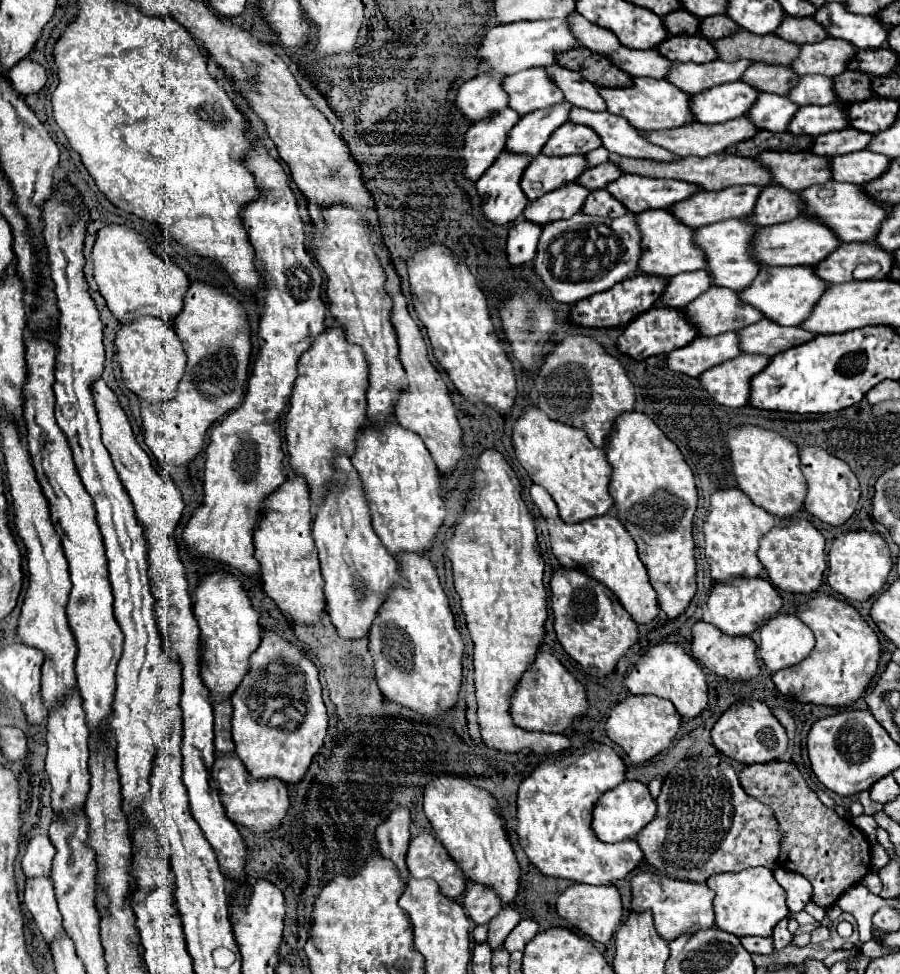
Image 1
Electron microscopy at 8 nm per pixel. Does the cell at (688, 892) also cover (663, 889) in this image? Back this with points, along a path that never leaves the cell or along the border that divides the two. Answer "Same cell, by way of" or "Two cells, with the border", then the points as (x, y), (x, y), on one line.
Same cell, by way of (675, 895)

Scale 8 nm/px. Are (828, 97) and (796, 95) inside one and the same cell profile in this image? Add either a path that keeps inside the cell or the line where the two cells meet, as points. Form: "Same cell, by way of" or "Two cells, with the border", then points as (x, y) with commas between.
Same cell, by way of (807, 82)

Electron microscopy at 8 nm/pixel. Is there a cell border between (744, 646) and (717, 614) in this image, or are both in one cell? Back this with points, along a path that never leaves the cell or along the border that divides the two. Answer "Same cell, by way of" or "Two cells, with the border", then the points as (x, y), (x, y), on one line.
Two cells, with the border (702, 620), (714, 625), (714, 627), (723, 631), (726, 635), (750, 636)

